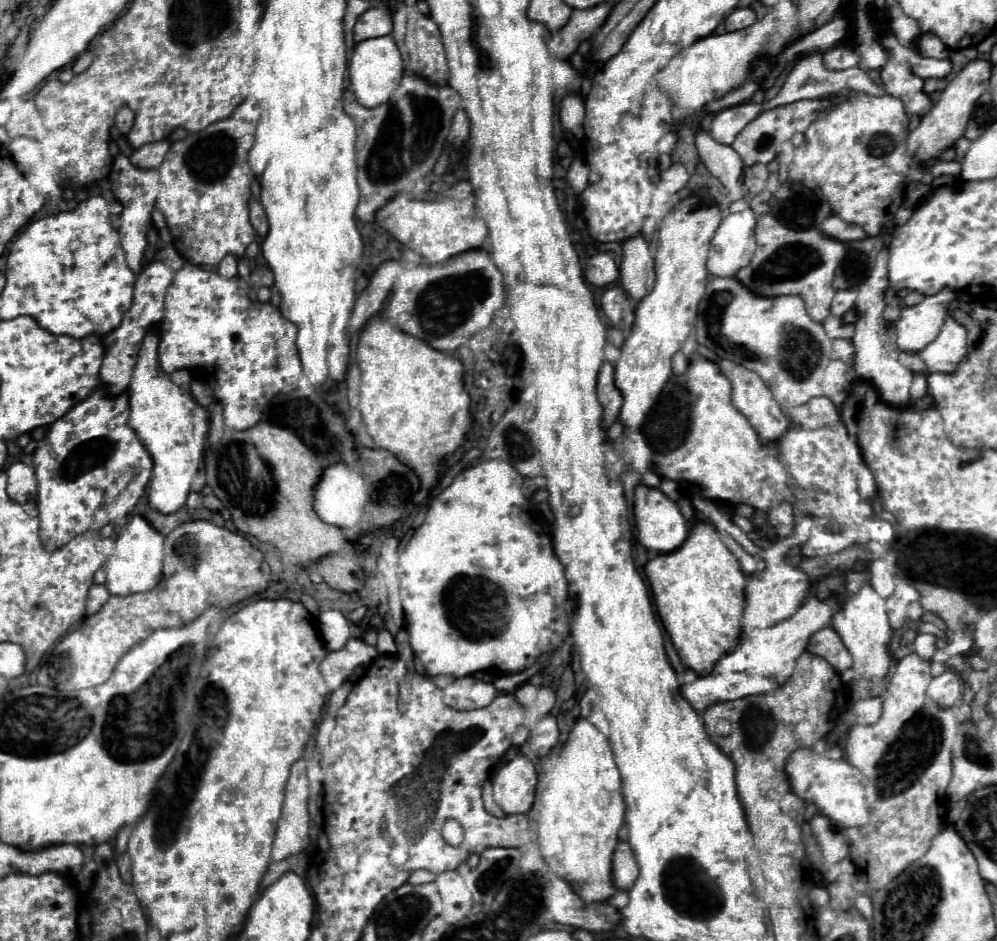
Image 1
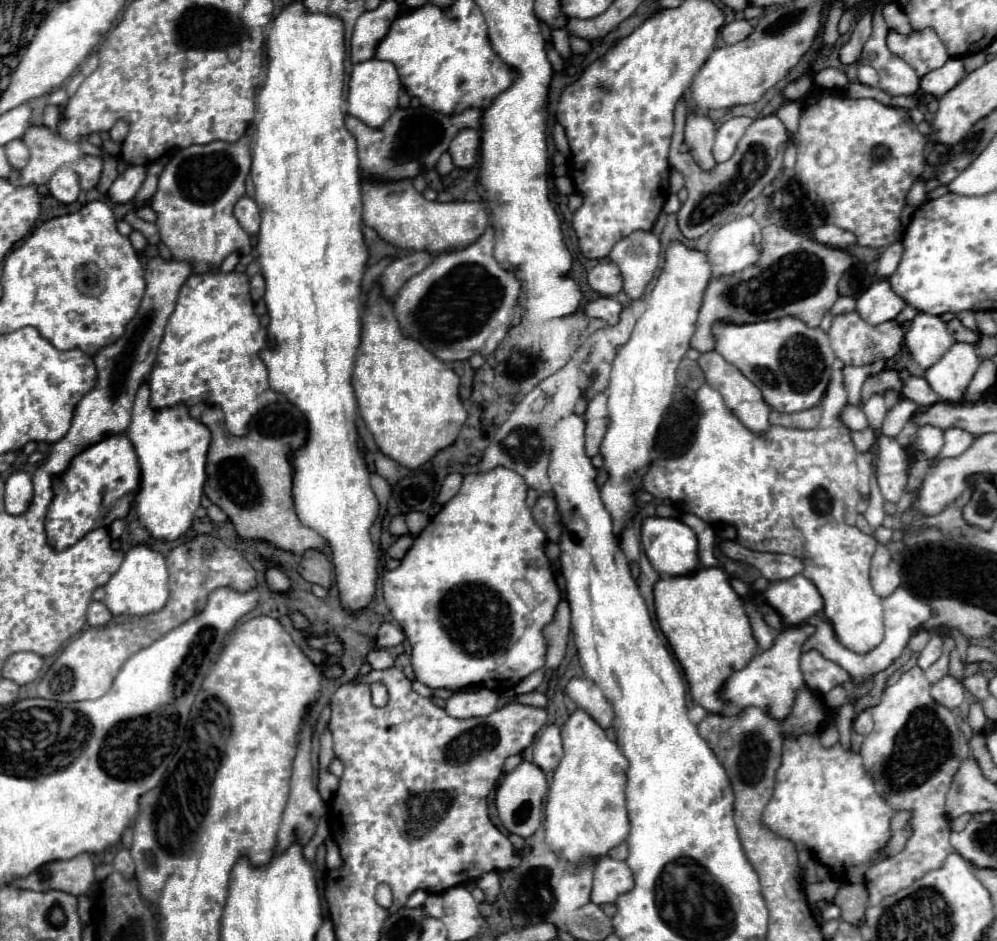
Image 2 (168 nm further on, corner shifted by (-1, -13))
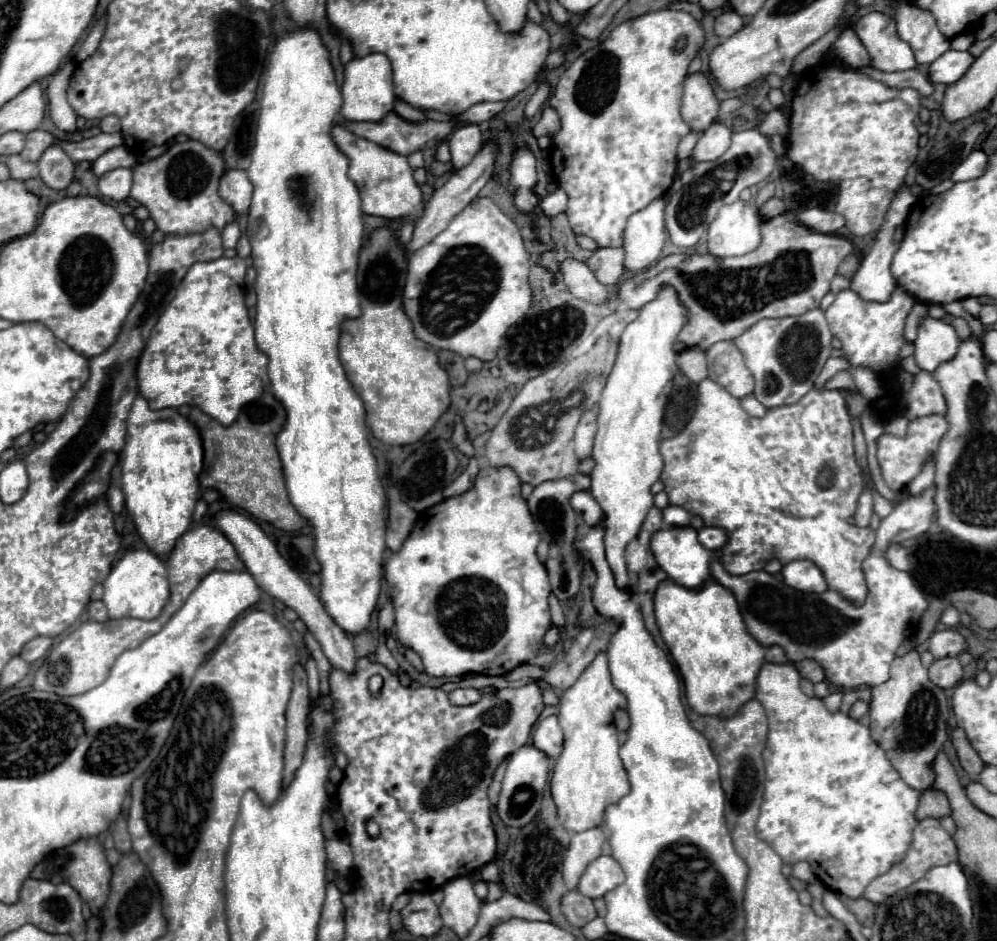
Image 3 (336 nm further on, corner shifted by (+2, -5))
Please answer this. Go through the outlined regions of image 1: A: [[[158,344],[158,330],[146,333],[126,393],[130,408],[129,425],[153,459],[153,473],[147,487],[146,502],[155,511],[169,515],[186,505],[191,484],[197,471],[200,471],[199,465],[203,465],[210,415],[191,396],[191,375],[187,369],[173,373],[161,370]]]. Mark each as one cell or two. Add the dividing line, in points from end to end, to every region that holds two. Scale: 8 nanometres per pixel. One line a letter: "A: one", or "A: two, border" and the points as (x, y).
A: one

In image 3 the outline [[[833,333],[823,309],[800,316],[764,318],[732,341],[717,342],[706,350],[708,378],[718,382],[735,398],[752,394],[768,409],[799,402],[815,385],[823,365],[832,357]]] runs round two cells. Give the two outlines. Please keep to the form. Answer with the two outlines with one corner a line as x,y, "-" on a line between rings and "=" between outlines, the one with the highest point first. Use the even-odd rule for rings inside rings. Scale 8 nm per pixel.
814,308
809,310
809,312
805,312
805,314
795,317
764,318
732,341
741,351
745,364
753,375
753,395
760,405
768,409
799,402
814,387
815,380
819,377
823,365
825,365
828,358
832,357
832,350
834,350
833,333
828,326
823,309
820,308
=
733,341
717,342
706,350
708,378
718,382
735,398
752,394
754,379
739,348

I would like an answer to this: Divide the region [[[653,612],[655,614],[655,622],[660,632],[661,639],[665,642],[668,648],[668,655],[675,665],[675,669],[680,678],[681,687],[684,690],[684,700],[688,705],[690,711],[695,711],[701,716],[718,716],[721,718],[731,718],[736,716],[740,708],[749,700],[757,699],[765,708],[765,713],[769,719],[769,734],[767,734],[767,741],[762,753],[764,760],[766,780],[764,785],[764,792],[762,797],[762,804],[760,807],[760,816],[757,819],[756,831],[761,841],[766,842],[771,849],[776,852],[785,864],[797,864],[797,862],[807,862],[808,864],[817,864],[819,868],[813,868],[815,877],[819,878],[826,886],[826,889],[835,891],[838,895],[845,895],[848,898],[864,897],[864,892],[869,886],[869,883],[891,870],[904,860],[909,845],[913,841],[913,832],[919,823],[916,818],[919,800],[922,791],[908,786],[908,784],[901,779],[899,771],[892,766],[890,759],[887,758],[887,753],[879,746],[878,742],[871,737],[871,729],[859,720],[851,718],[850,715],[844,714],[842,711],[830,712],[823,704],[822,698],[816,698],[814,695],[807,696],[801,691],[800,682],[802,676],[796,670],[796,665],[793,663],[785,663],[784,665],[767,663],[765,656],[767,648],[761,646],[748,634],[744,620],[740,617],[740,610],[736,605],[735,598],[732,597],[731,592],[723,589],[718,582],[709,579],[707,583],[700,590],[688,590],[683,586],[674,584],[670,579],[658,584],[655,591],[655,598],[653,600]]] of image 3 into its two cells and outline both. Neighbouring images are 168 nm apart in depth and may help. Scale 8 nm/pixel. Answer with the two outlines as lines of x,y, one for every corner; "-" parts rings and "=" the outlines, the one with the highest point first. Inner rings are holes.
668,579
658,584
653,602
657,628
679,675
684,700
690,711
693,710
701,716
736,716
746,702
755,699
756,680
763,663
766,662
767,648
748,634
731,592
723,589
723,586
713,579
709,579
700,590
688,590
=
763,663
763,666
757,676
755,699
763,705
765,713
769,719
769,734
762,753
764,760
766,780
760,807
760,816
757,819
756,831
761,841
766,842
771,849
776,852
785,864
797,864
797,862
807,862
808,864
817,864
819,868
813,868
815,877
819,878
826,886
826,889
835,891
838,895
845,895
848,898
864,897
864,892
869,886
869,883
891,870
904,860
909,845
913,841
913,832
919,823
916,818
919,800
922,791
908,786
901,779
899,771
892,766
890,759
887,758
887,753
879,746
878,742
871,737
871,729
859,720
851,718
850,715
844,714
842,711
830,712
823,704
822,698
816,698
814,695
807,696
801,691
800,682
802,676
796,670
796,665
793,663
785,663
784,665

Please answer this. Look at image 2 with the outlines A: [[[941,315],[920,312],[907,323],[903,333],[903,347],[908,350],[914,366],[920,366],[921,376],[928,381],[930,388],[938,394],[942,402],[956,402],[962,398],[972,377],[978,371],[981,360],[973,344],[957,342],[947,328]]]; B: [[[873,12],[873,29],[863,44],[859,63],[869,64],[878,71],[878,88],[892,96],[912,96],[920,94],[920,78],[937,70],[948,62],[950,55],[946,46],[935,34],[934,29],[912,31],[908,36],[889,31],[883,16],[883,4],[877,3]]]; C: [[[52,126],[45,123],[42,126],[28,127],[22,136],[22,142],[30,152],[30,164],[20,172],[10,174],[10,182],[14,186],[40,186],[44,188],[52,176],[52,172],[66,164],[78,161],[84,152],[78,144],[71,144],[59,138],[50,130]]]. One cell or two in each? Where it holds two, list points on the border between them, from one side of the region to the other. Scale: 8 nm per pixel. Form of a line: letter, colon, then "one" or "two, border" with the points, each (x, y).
A: two, border (955, 341), (937, 360), (922, 372)
B: two, border (889, 31), (886, 35), (887, 48), (901, 57), (919, 78)
C: one

